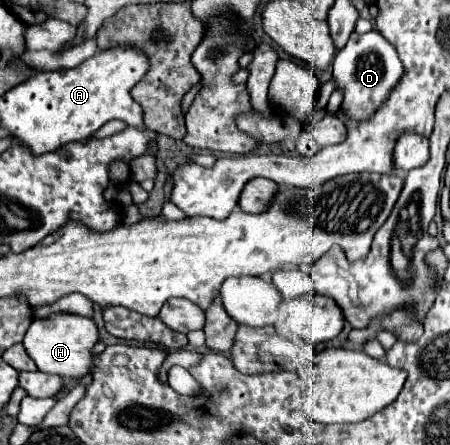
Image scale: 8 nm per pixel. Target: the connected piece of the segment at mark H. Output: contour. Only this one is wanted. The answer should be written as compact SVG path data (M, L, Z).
M52 313L44 319L34 319L24 335L24 349L36 363L36 367L44 373L80 379L92 369L92 347L98 341L96 323L90 317L74 315L74 313Z

